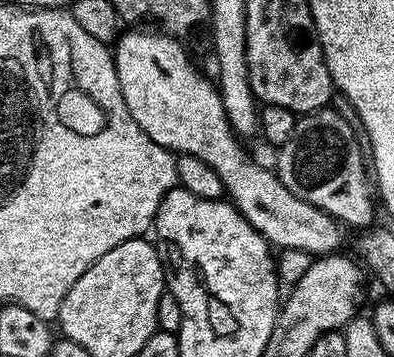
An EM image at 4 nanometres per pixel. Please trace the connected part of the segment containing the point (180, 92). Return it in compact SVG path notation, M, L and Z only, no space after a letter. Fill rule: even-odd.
M127 29L115 40L113 54L117 81L121 85L121 93L125 97L125 105L133 121L137 121L137 125L141 125L141 129L145 129L145 133L149 133L149 137L157 141L157 145L176 156L192 155L205 161L205 165L213 165L217 177L221 177L223 182L226 198L235 204L245 221L249 221L249 225L253 225L253 229L257 229L257 233L261 233L272 248L303 250L312 257L336 254L343 243L344 228L339 220L325 213L320 207L294 195L279 180L278 174L272 168L270 171L247 156L246 149L239 144L242 143L240 136L232 131L225 117L225 105L221 105L218 86L212 80L210 83L191 64L191 59L183 47L186 46L180 40L154 29Z

